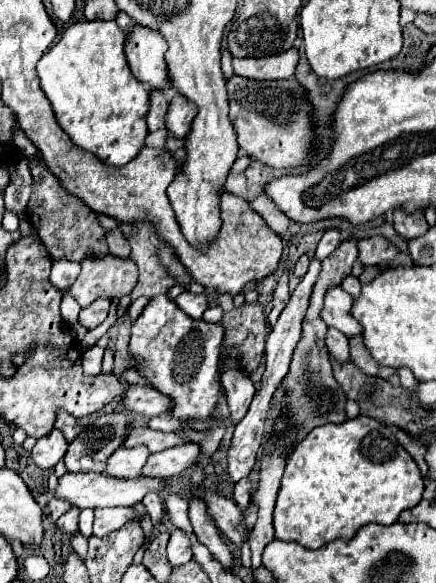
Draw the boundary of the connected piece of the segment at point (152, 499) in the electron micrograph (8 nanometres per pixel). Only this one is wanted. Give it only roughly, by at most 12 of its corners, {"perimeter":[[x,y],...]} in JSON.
{"perimeter":[[157,493],[145,495],[143,505],[151,515],[153,525],[163,515],[163,501]]}

